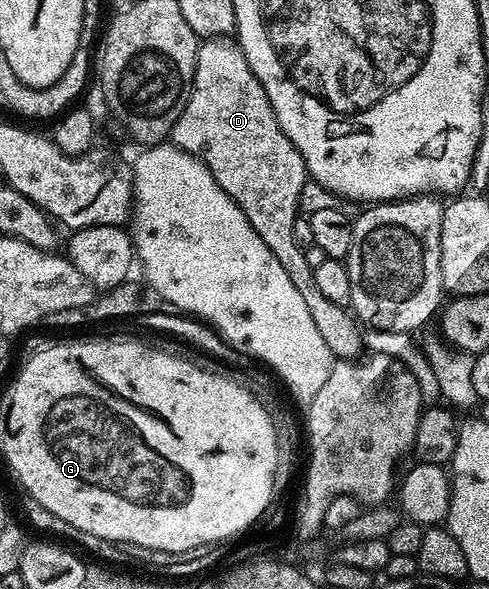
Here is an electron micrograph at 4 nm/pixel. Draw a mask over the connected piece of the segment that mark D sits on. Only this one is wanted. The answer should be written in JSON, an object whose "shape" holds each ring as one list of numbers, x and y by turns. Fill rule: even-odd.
{"shape":[[235,37,205,38,197,45,192,94,188,98,182,116,178,116,170,138,178,149,184,150,187,154,197,155,200,161,206,164,206,168,210,168,214,180,218,180,220,187,235,200,238,208,242,208,254,232,258,232,258,236,266,240,266,248,270,248,270,252,278,256,278,264,282,264,286,276,290,276,294,288,298,288,306,309,310,311,310,316,314,316,314,325,321,333,322,340,326,340,326,344,332,349,333,355,340,360,355,360,361,357,366,350,361,323,349,307,330,304,330,300,322,296,318,283,314,281,314,272,306,261,305,247,300,246,294,236,294,220,302,214,300,209,302,188,310,180,308,169,298,148,294,148,286,132,282,132,274,116,274,108,266,96,266,88,262,88,258,76,254,76]]}

